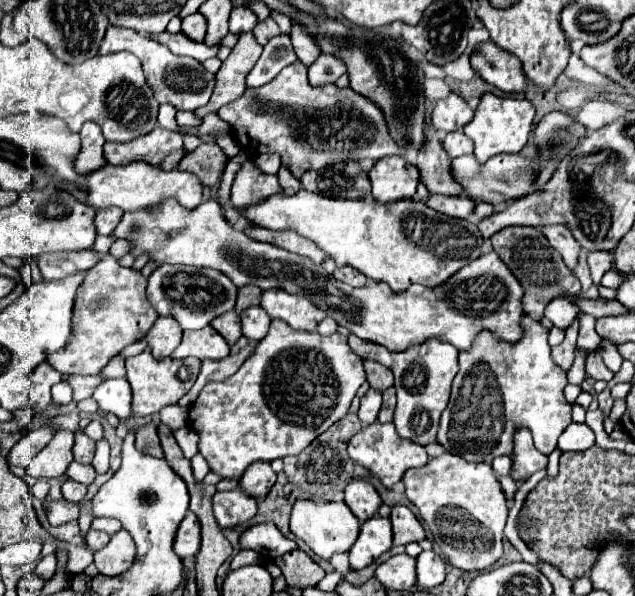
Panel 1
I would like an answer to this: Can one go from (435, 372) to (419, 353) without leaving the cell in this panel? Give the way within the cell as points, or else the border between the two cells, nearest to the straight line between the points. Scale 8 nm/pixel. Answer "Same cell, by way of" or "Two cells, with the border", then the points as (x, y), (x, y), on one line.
Same cell, by way of (429, 361)

